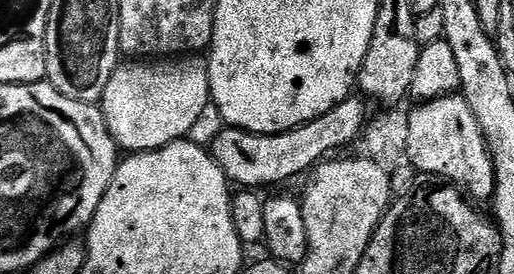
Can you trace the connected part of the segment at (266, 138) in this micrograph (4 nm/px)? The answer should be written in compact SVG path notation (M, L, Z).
M350 96L335 104L331 112L323 112L306 126L296 130L284 130L278 134L252 134L246 130L226 128L215 136L211 147L213 159L225 173L230 183L241 188L261 188L257 186L277 186L280 182L289 182L292 178L308 175L314 166L321 165L330 156L336 155L344 146L355 143L364 135L370 121L366 99Z

